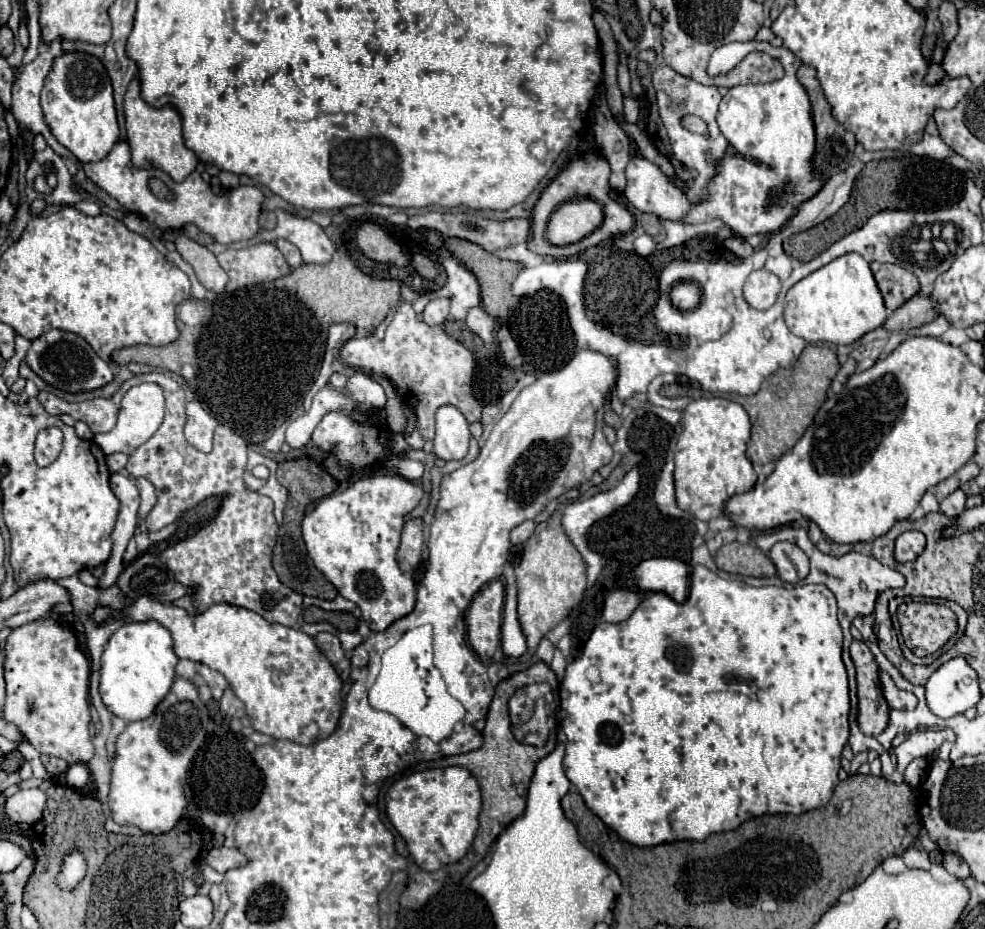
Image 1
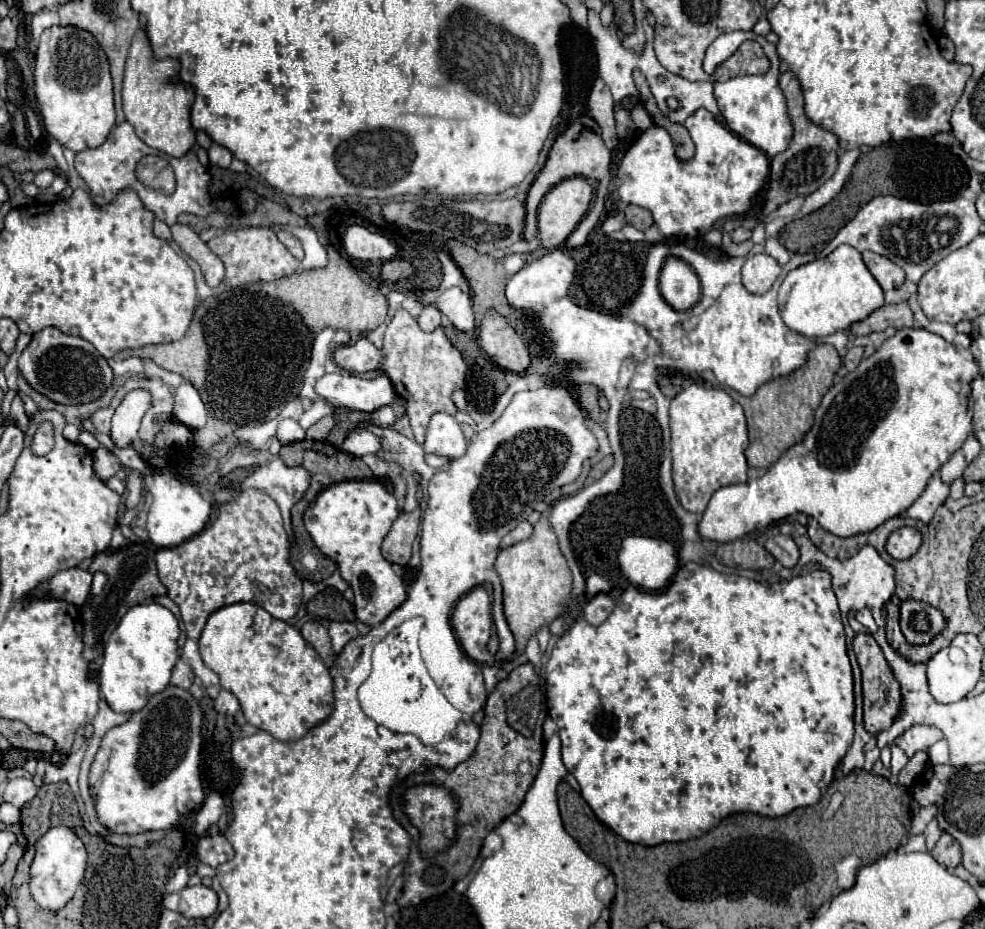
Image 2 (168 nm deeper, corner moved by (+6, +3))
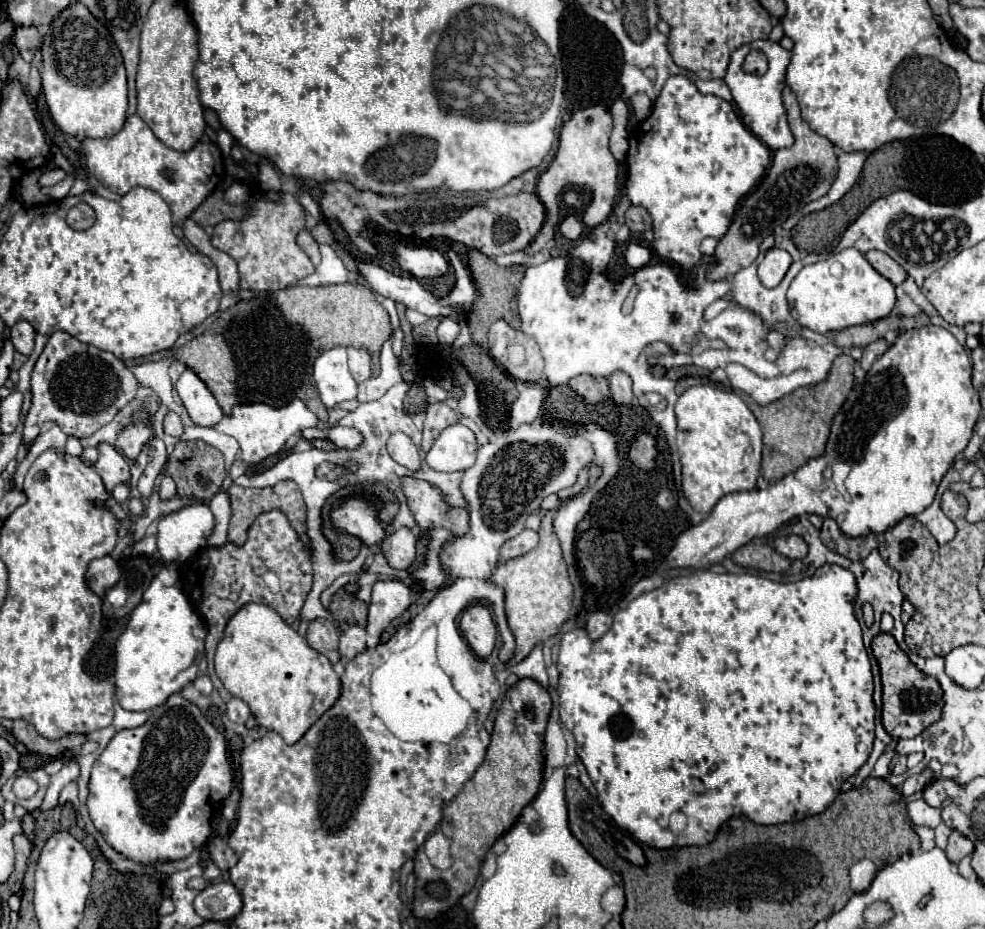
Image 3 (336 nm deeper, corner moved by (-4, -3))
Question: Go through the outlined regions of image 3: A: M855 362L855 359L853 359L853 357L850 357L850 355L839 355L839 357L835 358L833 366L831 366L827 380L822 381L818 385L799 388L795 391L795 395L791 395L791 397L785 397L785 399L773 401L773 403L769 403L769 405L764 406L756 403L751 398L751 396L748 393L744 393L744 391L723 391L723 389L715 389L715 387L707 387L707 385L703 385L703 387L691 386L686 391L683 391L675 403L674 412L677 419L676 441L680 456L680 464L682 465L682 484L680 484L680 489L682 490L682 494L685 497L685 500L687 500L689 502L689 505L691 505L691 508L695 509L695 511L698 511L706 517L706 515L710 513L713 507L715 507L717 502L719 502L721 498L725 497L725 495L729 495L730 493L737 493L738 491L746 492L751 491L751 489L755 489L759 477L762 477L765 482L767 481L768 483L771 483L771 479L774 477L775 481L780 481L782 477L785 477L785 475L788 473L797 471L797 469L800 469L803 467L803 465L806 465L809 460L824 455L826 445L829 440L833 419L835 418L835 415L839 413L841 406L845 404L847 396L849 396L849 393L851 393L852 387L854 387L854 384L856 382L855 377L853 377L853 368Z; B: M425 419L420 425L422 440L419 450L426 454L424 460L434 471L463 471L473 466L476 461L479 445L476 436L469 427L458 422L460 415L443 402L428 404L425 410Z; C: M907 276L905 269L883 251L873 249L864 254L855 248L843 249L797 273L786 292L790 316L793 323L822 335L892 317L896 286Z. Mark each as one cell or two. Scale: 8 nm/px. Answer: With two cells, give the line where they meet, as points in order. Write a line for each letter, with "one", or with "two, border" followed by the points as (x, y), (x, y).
A: two, border (738, 392), (738, 396), (756, 418), (762, 432), (763, 446), (759, 470), (761, 476)
B: two, border (457, 422), (447, 426), (438, 435), (426, 453)
C: two, border (864, 254), (864, 258), (895, 286)

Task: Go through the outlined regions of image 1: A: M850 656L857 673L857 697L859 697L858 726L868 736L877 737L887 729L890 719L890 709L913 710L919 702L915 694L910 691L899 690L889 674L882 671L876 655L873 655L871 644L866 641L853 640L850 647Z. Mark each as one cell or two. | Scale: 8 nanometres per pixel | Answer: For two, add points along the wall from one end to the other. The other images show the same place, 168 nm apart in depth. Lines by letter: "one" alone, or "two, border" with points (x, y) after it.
A: two, border (881, 670), (879, 681), (883, 697), (890, 708)

